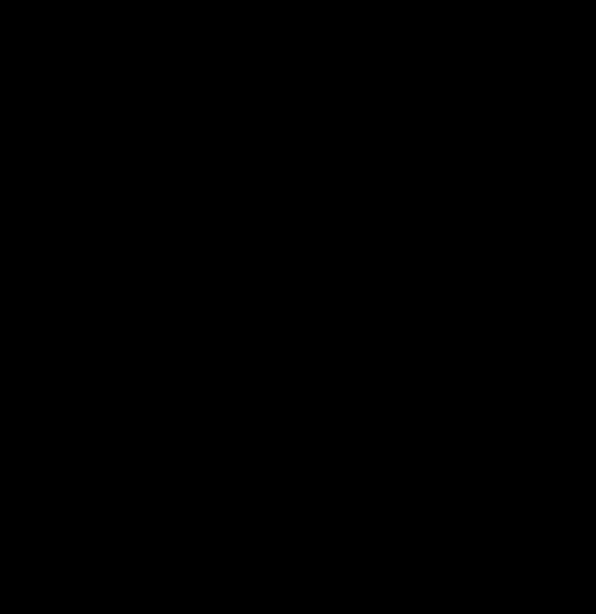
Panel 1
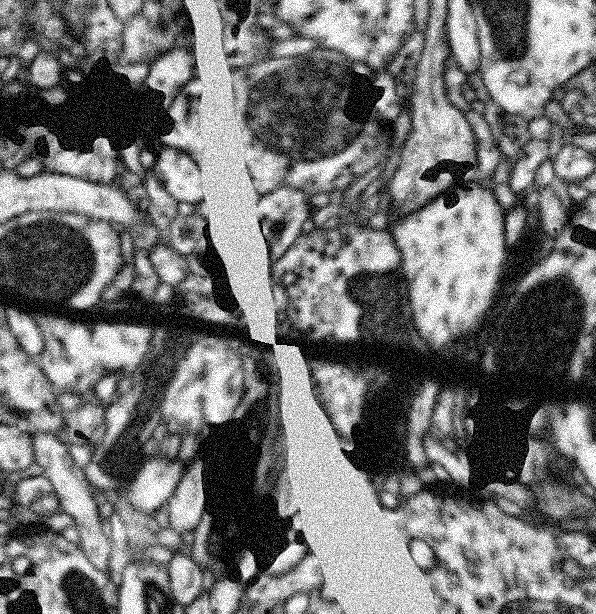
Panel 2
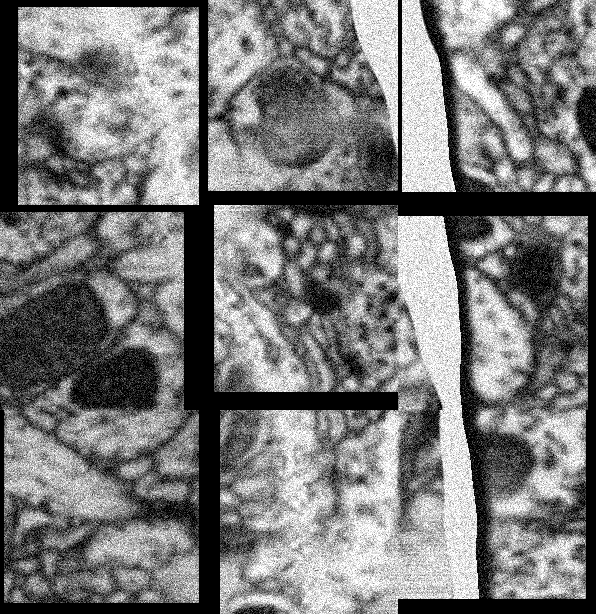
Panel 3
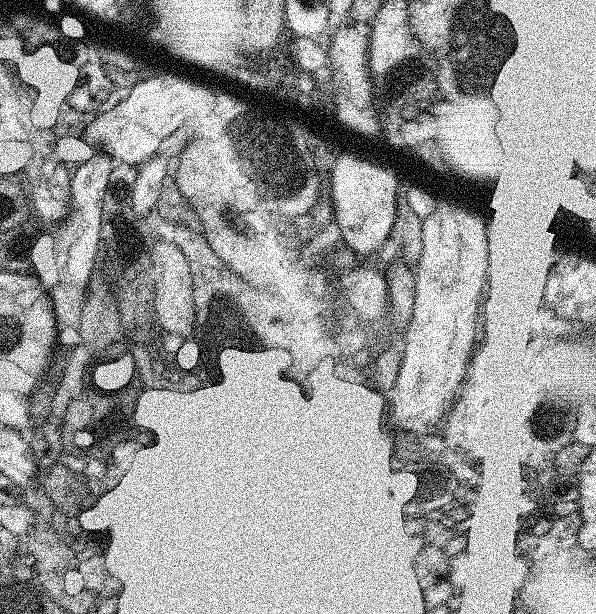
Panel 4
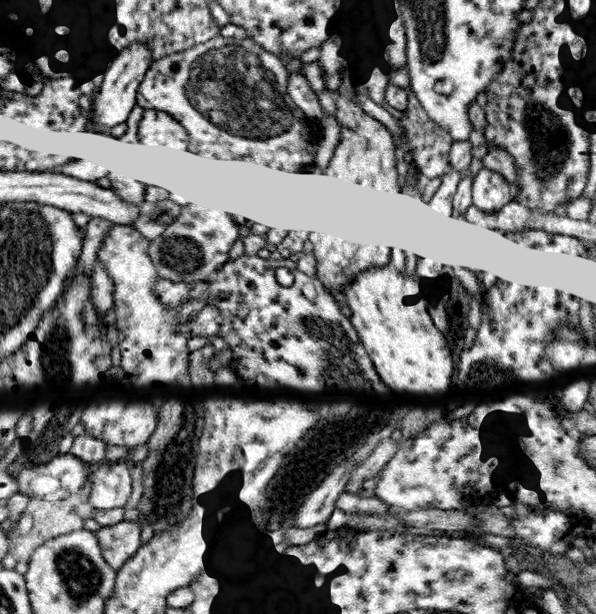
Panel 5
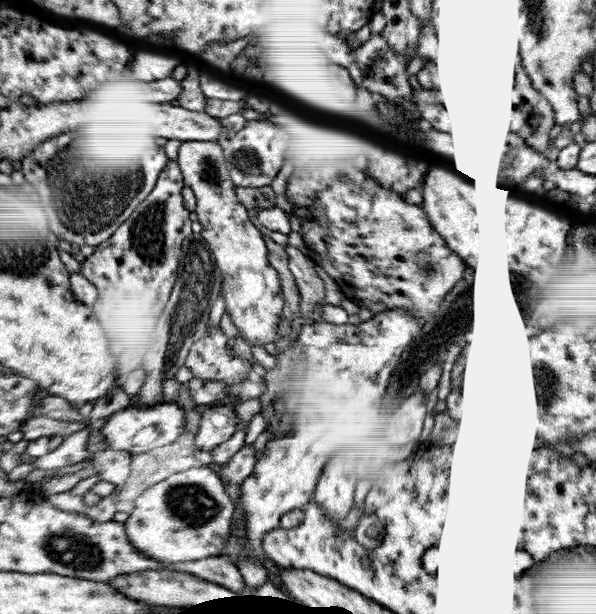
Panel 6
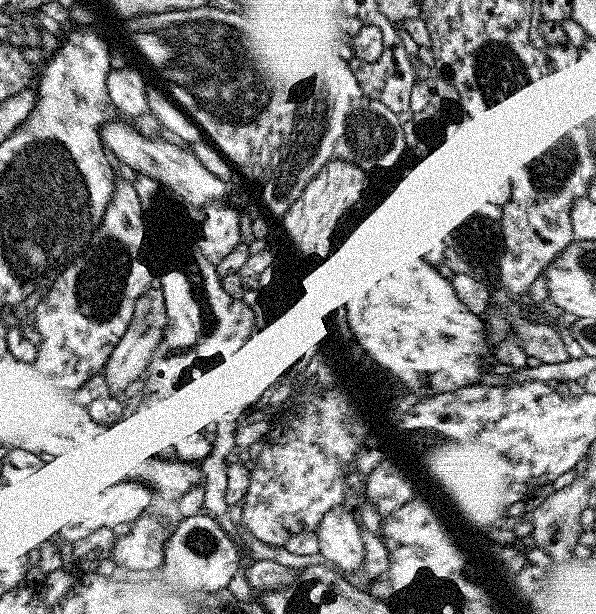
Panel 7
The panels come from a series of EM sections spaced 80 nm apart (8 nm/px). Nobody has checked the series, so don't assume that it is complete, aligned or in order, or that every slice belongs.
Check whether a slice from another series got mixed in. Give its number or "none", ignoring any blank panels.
4

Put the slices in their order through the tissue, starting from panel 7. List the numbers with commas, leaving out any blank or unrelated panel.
7, 3, 6, 5, 2

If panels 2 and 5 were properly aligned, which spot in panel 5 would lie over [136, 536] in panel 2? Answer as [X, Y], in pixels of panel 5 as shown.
[51, 520]

